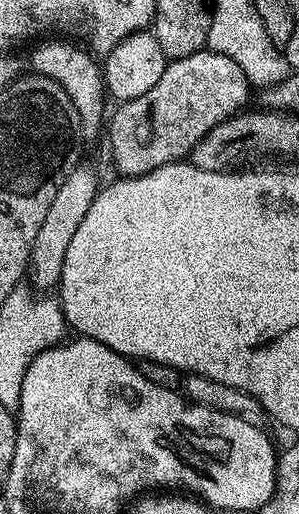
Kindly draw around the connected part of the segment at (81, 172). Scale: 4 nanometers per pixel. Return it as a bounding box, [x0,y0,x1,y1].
[30,165,100,284]

